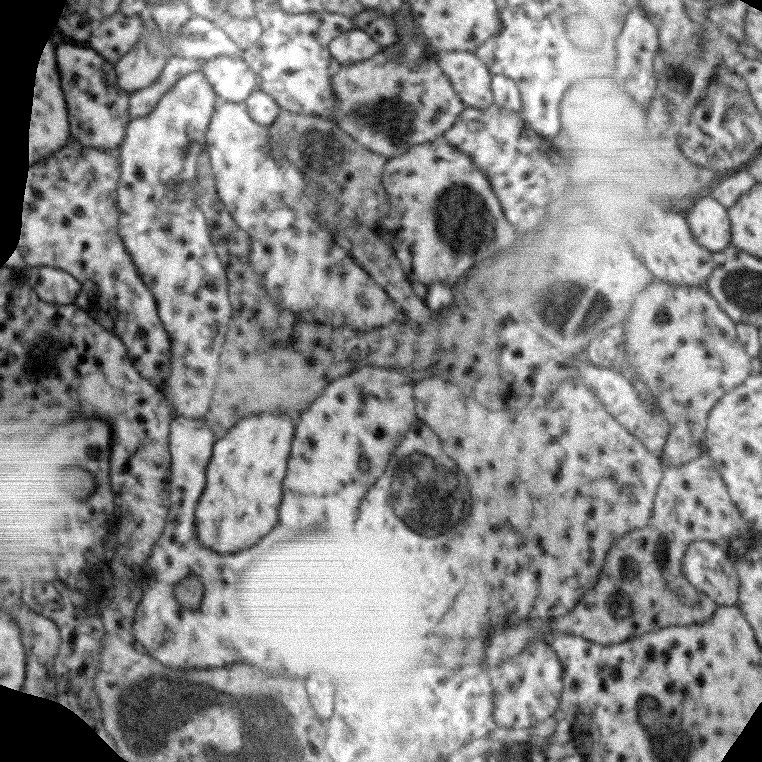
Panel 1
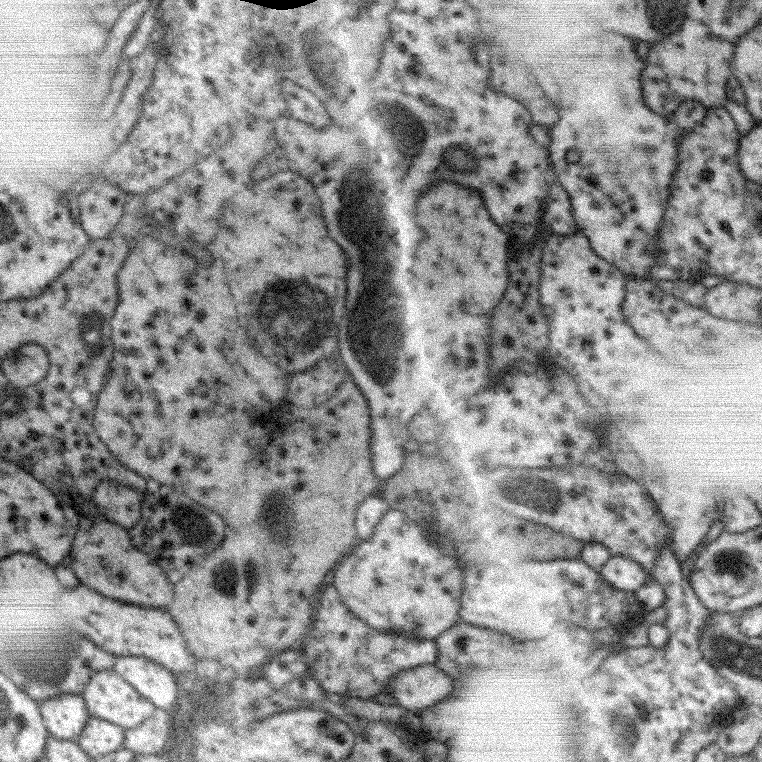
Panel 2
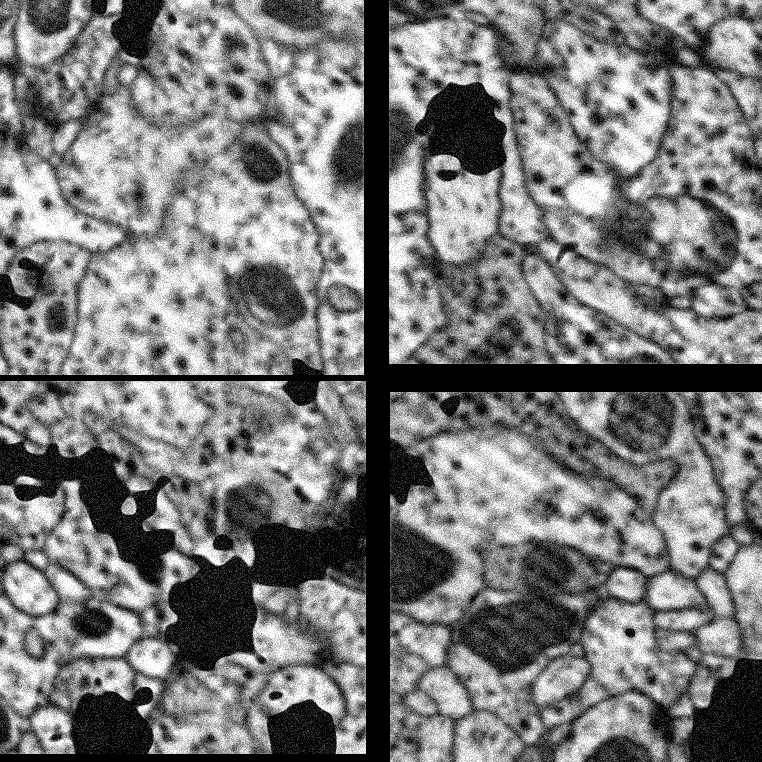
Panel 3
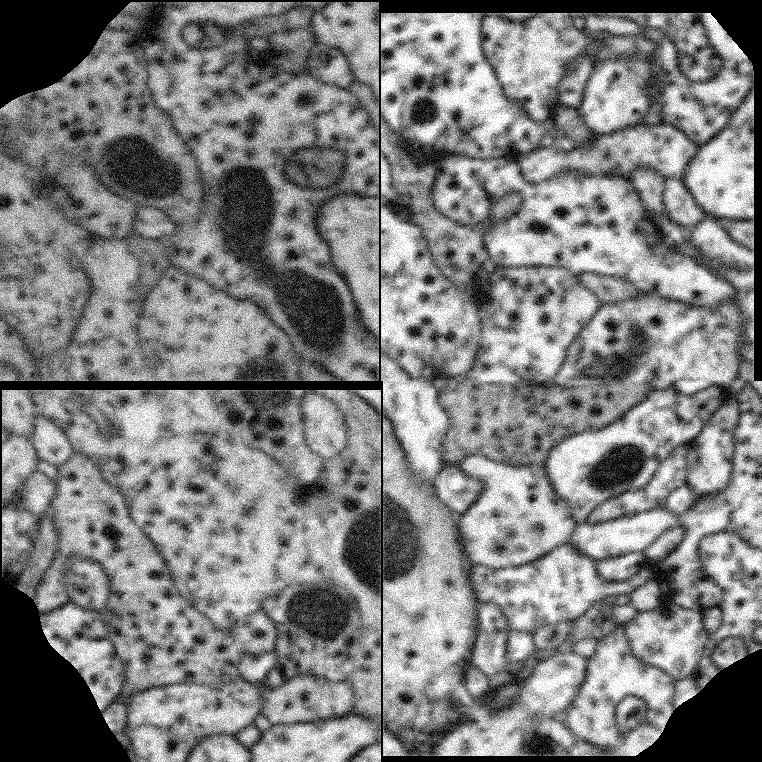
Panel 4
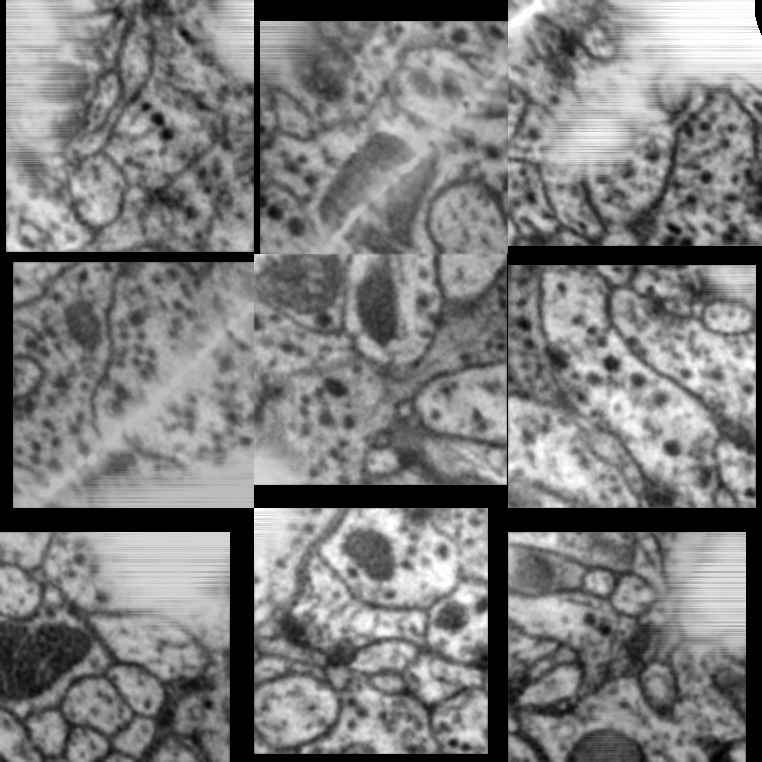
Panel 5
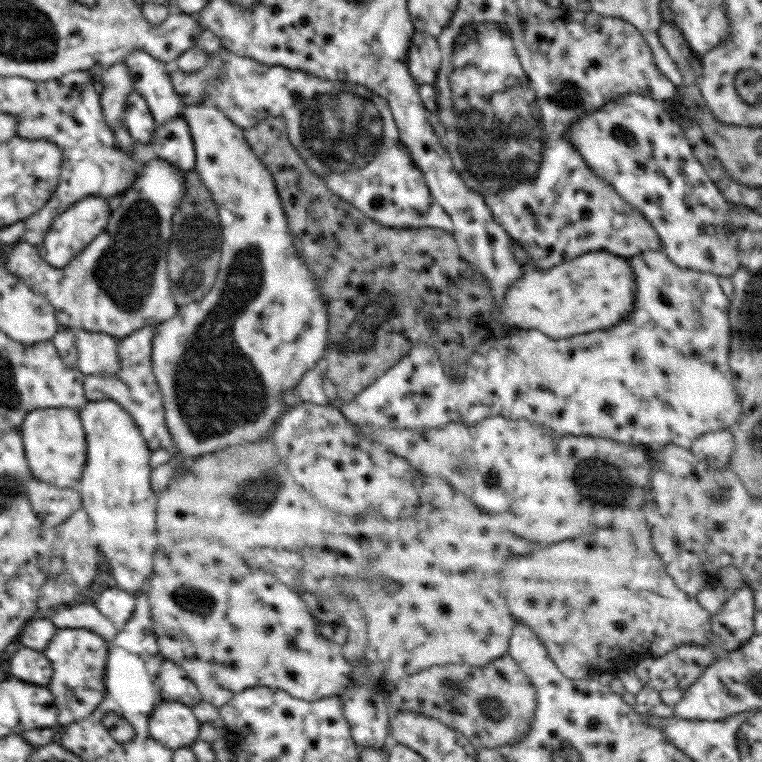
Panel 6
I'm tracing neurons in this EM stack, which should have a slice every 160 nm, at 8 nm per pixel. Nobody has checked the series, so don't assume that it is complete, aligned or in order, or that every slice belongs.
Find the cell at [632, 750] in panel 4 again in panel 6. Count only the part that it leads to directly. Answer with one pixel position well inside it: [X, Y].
[5, 378]

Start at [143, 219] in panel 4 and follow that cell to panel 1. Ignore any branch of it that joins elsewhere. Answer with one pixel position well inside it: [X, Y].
[318, 685]

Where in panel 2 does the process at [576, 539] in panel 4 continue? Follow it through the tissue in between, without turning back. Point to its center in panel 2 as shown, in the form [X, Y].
[644, 717]

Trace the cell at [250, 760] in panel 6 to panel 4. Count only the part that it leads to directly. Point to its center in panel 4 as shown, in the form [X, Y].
[164, 725]

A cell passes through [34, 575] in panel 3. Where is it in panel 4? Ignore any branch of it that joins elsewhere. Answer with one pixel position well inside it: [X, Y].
[224, 761]

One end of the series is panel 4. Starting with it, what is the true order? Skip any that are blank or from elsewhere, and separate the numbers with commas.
4, 2, 5, 1, 3, 6

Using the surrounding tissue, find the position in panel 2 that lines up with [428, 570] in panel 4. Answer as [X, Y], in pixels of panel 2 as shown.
[294, 571]

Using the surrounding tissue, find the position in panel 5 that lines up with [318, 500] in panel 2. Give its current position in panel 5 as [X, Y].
[322, 457]

